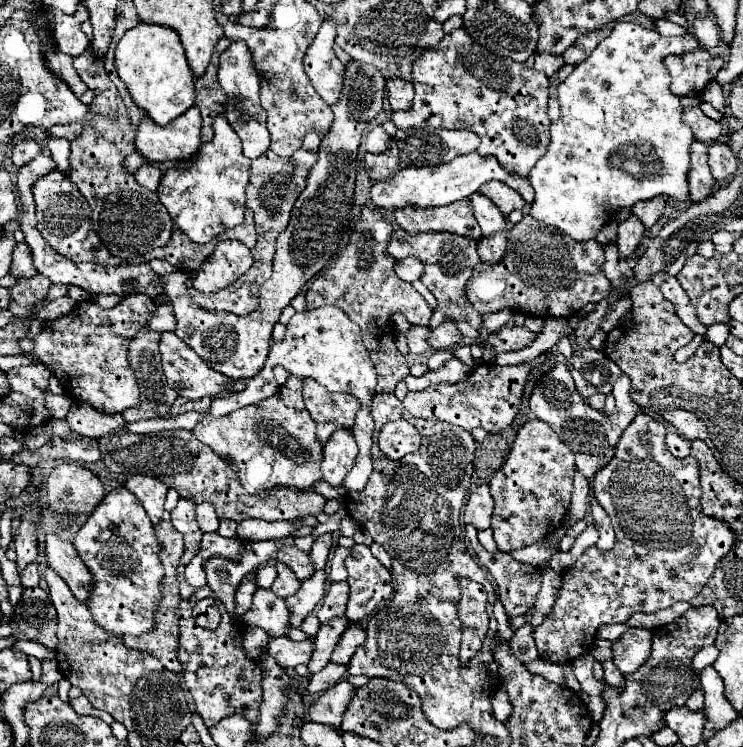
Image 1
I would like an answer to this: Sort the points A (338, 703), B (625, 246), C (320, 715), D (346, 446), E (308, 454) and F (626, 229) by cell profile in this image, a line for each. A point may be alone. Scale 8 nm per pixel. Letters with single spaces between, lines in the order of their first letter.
A C
B F
D
E

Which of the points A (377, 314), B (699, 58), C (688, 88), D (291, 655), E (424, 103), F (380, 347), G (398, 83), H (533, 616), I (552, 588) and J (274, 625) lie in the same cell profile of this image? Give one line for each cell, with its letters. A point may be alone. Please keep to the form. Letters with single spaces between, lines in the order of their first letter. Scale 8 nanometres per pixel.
A F
B C
D
E
G
H I
J

